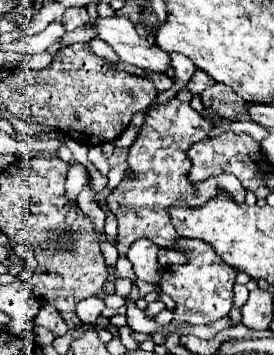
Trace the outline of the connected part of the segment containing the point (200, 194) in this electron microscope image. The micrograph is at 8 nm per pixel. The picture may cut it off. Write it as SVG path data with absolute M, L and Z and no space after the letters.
M181 88L177 96L169 98L165 104L153 104L153 108L149 108L145 114L141 132L129 146L129 170L135 176L125 178L107 198L107 206L119 224L119 254L127 254L131 242L137 238L149 238L159 248L171 248L179 236L171 226L167 206L177 200L183 200L191 206L201 206L217 194L217 188L221 188L229 192L237 204L245 202L245 188L229 172L221 172L219 176L211 176L199 184L189 180L187 172L191 170L191 160L187 160L187 148L209 138L209 132L213 130L211 122L189 106L191 98L193 94L187 88Z

